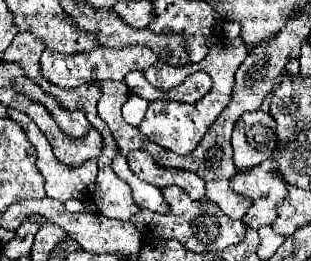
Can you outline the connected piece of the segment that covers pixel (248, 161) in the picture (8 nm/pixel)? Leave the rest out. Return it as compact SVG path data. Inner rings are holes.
M247 112L233 128L233 160L239 170L259 166L277 148L275 120L269 112Z

